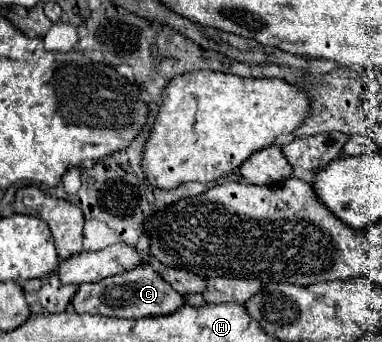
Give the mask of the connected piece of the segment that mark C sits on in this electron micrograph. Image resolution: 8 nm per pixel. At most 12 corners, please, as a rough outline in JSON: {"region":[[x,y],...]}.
{"region":[[150,265],[78,287],[76,313],[162,317],[184,295]]}

